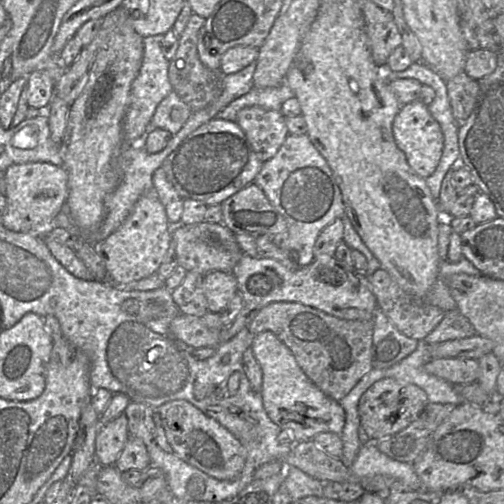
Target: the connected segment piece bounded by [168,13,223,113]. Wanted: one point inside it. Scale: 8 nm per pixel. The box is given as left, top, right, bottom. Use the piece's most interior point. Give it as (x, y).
(197, 86)

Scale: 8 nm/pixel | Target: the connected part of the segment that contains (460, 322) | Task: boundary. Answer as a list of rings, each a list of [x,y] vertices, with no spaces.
[[[456,308],[445,313],[442,321],[423,340],[428,344],[441,343],[448,340],[470,338],[476,331],[469,320]]]

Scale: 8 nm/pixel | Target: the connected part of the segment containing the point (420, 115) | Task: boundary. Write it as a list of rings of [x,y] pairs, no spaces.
[[[420,100],[401,105],[392,122],[392,133],[397,147],[404,153],[411,170],[423,179],[432,175],[442,156],[444,138],[440,125],[431,116],[427,105]]]

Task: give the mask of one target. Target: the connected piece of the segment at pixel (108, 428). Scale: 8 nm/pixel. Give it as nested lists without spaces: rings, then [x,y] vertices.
[[[122,414],[102,424],[95,438],[96,460],[103,466],[113,465],[130,438],[127,417]]]

